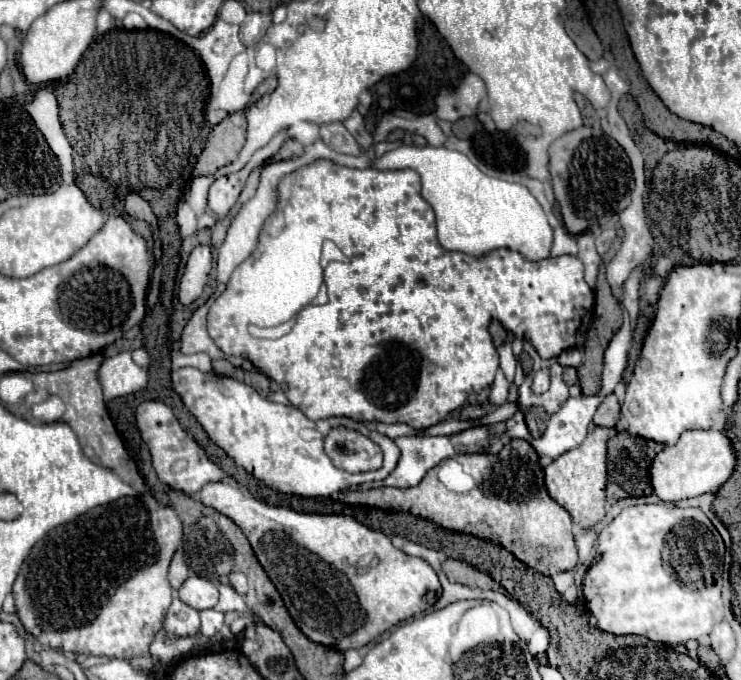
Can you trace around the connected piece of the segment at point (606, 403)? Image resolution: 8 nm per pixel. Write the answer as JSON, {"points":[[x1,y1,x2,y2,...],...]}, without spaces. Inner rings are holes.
{"points":[[611,393,599,405,599,409,597,409,595,417,593,417,593,423,601,425,601,427,615,427,617,417,619,417,619,399,617,399,615,393]]}

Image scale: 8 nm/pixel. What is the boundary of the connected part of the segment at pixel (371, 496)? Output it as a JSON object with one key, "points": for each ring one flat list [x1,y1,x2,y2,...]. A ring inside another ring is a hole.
{"points":[[511,439,511,443,507,443,497,455,471,453,471,469,475,469,475,481,479,487,469,493,449,491,437,479,437,469,431,469,417,487,341,491,339,499,349,505,369,505,383,511,405,511,435,521,443,529,489,539,503,545,519,561,543,575,575,569,577,547,571,531,571,515,549,497,543,483,539,455,525,439],[491,493,505,493,505,499]]}

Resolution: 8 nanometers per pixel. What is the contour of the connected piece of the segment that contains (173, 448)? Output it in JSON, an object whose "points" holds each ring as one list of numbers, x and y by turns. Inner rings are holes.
{"points":[[143,401,137,407,137,427,141,439,149,447,157,477,171,489,179,489,185,495,195,495,201,491,205,483,221,481,225,477,225,473,213,461,209,461,205,451,183,431,181,423,177,421,169,405,159,401]]}

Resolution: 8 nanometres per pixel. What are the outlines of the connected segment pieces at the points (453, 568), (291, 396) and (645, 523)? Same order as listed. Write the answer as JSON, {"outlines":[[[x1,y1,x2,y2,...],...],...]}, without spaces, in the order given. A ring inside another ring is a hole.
{"outlines":[[[445,559,443,561,443,571,451,583,461,583,469,587,479,587,479,589,501,589,487,573,481,573,473,565,457,559]],[[319,159,319,161,313,161,311,165,305,165,303,169,297,169,295,173,287,173,285,177,281,177,281,181,279,181,279,185,277,185,277,193,279,193,279,201,277,201,275,213,271,213,271,217,267,219,267,227,263,227,263,229,261,229,257,249,253,251,253,255,251,255,247,261,243,261,243,263,233,271,233,275,231,275,231,279,229,279,229,283,227,283,227,289,225,289,225,291,221,293,221,297,217,297,217,299,215,299,215,303,211,305,211,309,209,309,209,317,207,317,207,331,209,331,211,339,215,341,215,345,217,345,217,347,227,355,227,357,231,357,231,355,235,355,235,357,245,357,245,359,249,359,255,367,263,369,269,377,273,377,273,379,283,387,283,391,285,391,287,399,291,401,291,405,295,405,297,409,301,409,301,411,303,411,307,417,311,417,311,419,323,419,323,417,331,417,331,415,347,415,347,417,351,417,351,419,355,419,355,421,407,423,407,425,411,425,411,427,431,427,431,425,435,425,435,423,445,421,445,419,447,419,447,415,449,415,453,409,457,409,459,405,463,405,463,403,467,401,467,397,469,397,469,395,473,395,473,393,477,393,479,389,485,389,485,387,489,387,489,385,493,383,493,377,495,377,495,373,497,373,497,363,499,363,499,357,497,357,495,347,493,347,493,343,491,343,491,335,489,335,489,331,487,331,487,329,489,329,489,323,491,323,493,319,495,319,495,321,499,321,499,323,505,327,505,331,513,333,519,341,525,341,525,339,527,339,527,341,537,349,537,353,541,355,541,359,553,359,553,357,559,357,559,353,561,353,561,351,571,349,571,347,581,347,581,345,585,343,585,335,587,335,587,329,589,329,589,313,591,313,591,317,593,317,595,298,594,291,591,291,591,305,589,305,589,285,587,285,587,283,585,283,585,279,583,279,583,263,581,263,577,257,573,257,573,255,547,257,547,259,541,259,541,261,527,261,527,259,523,259,523,257,521,257,519,253,515,253,515,251,509,251,509,249,497,249,497,251,491,251,489,255,485,255,485,257,477,259,477,257,469,257,469,255,465,255,465,253,453,253,453,251,443,249,443,247,439,245,439,241,437,241,437,231,435,231,435,213,433,213,431,205,429,205,427,201,423,201,423,197,421,197,419,173,415,173,413,169,403,169,403,171,379,171,379,169,375,169,375,167,369,167,369,169,363,169,363,171,361,171,361,169,341,167,341,165,337,165,337,163,333,163,333,161,327,161,327,159],[285,322,288,322,288,333,282,337,281,334,284,332,284,329,281,326,281,323],[270,331,271,335,278,334,278,338,281,339,275,339,275,341,267,339,267,336,270,335]],[[651,503,651,505,635,505,635,507,627,507,623,509,609,525,605,525,599,533,599,539,597,539,597,553,599,553,599,561,587,571,585,579,583,579,583,595,585,595,585,601,587,601,587,607,589,611,595,615,597,619,597,627,601,631,607,631,607,633,613,633,613,635,627,635,627,633,633,633,633,635,641,635,641,637,647,637,651,641,657,641,657,643,665,643,665,645,675,645,675,643,685,643,689,639,695,639,695,641,705,641,711,627,723,619,723,601,721,601,721,585,707,585,707,589,703,589,703,583,701,583,701,589,683,589,683,577,679,575,679,581,675,581,675,575,677,575,677,569,675,567,665,567,663,565,663,547,667,543,667,539,675,539,675,525,679,525,679,521,699,521,699,525,707,525,707,515,701,511,701,509,681,509,681,507,675,507,671,503]]]}

